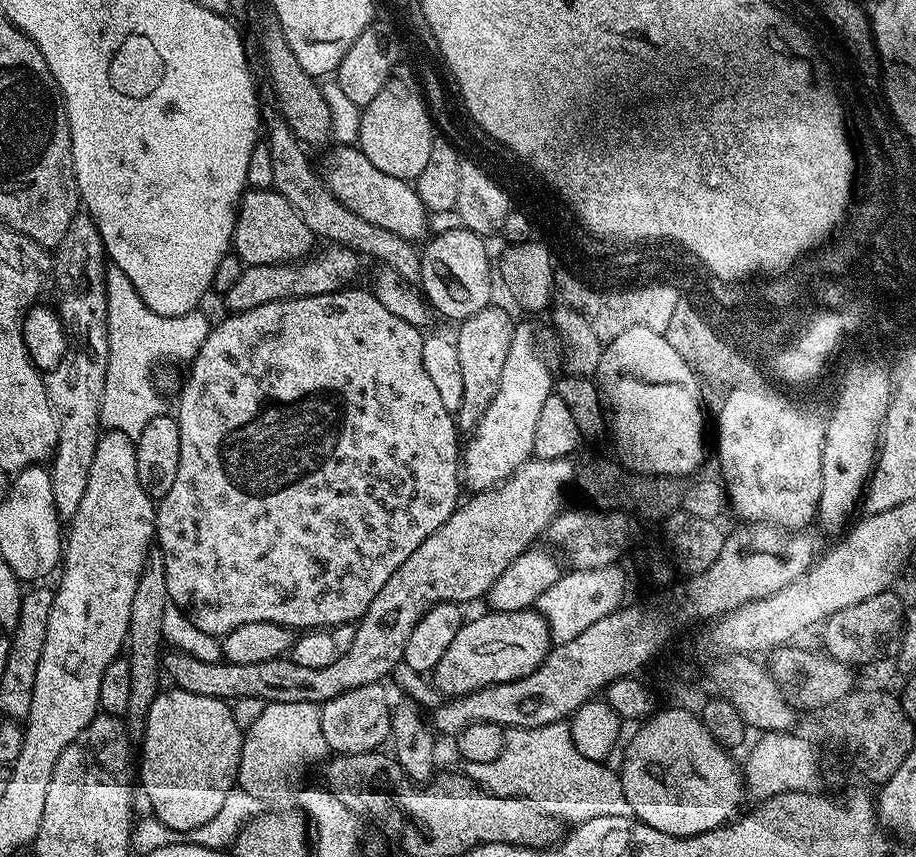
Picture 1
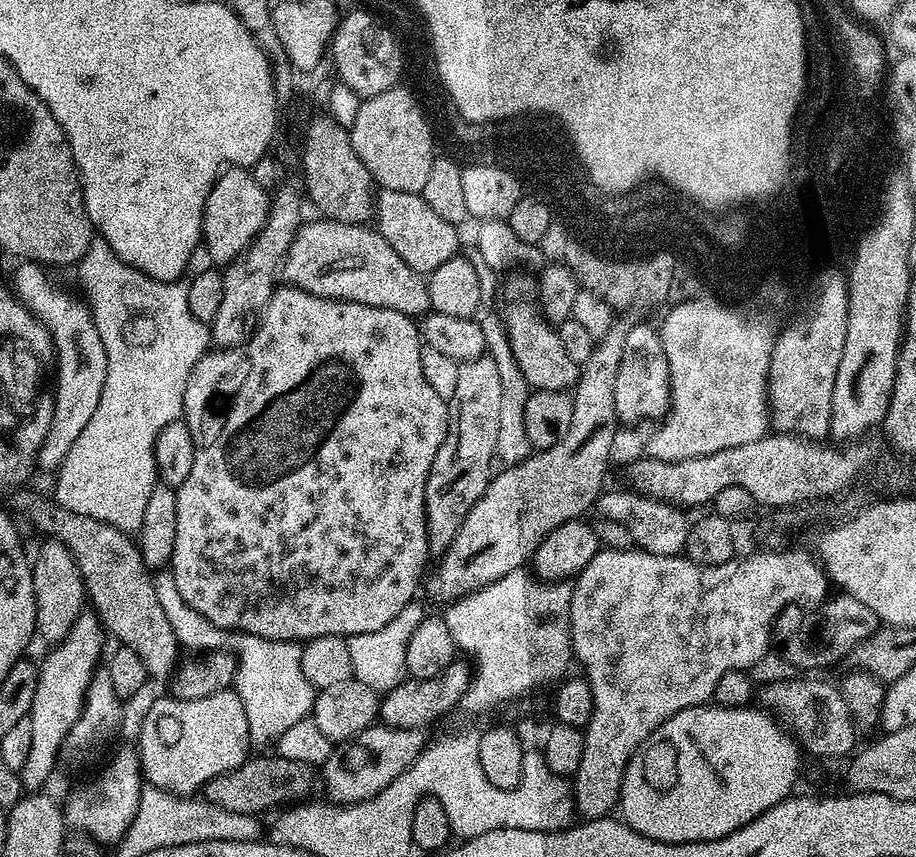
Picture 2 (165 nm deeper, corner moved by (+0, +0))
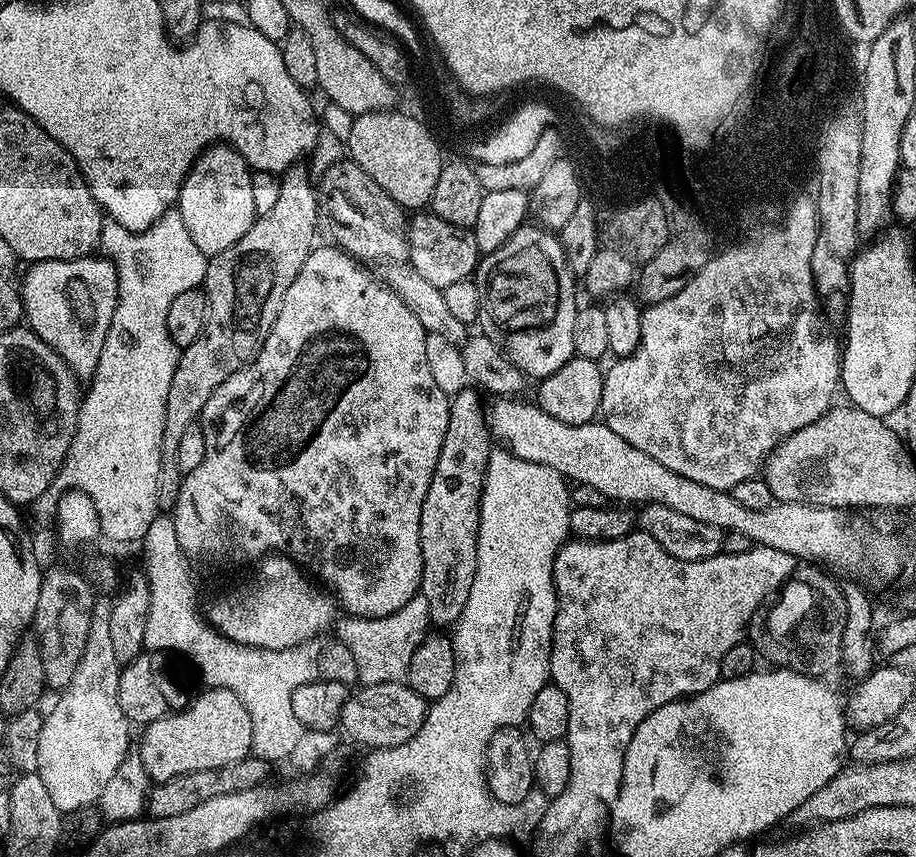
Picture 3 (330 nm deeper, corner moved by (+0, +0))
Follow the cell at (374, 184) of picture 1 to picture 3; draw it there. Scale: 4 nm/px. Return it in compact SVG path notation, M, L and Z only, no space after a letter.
M428 210L417 211L409 219L407 263L411 264L414 270L418 270L422 278L427 278L441 290L454 282L469 279L481 259L482 253L476 245L475 231L459 228L450 222L442 222L442 218L433 216Z

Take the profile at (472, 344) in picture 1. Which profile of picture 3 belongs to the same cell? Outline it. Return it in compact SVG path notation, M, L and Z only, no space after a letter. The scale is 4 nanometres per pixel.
M466 386L457 396L451 397L448 405L448 425L446 426L446 438L442 438L442 450L438 454L438 466L434 466L434 474L430 478L430 490L426 490L426 498L422 502L422 518L420 519L420 545L422 546L422 578L420 579L419 595L426 598L429 603L428 617L437 629L448 630L460 619L462 610L466 606L466 598L470 598L470 586L474 582L476 573L476 539L478 538L478 526L480 525L480 492L484 488L484 475L488 469L488 454L493 451L494 444L490 439L488 421L486 419L485 405L480 405L481 393L475 387Z

